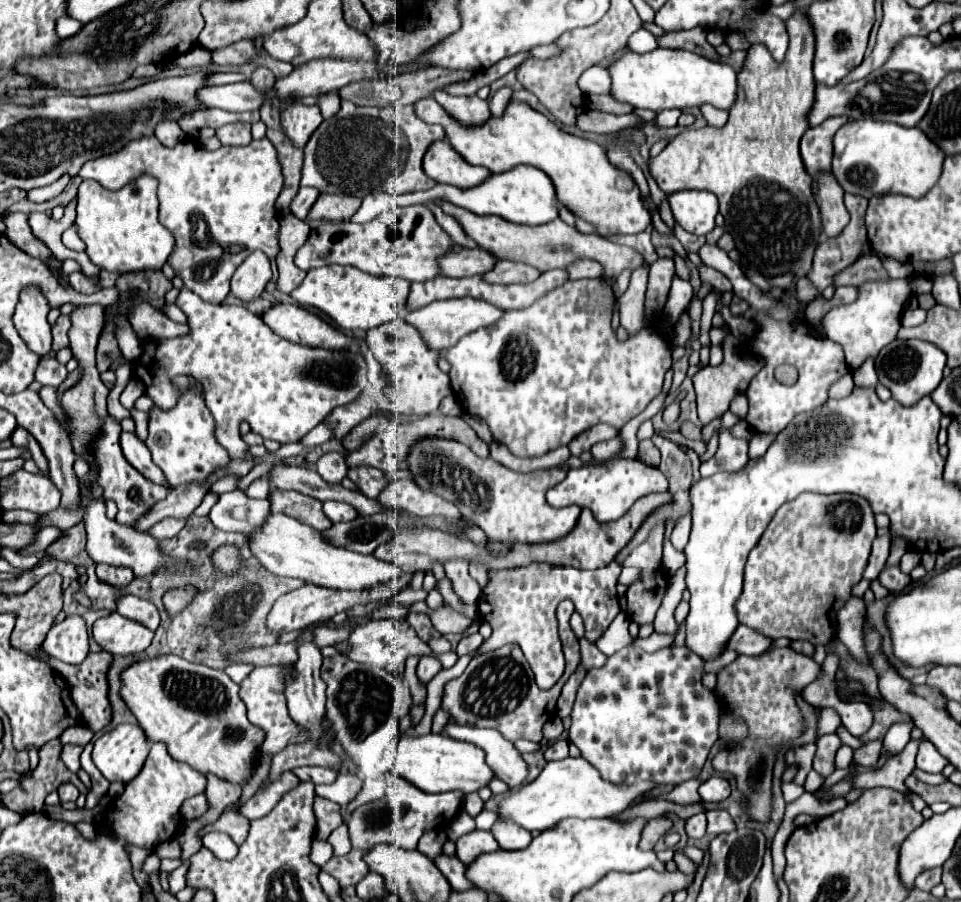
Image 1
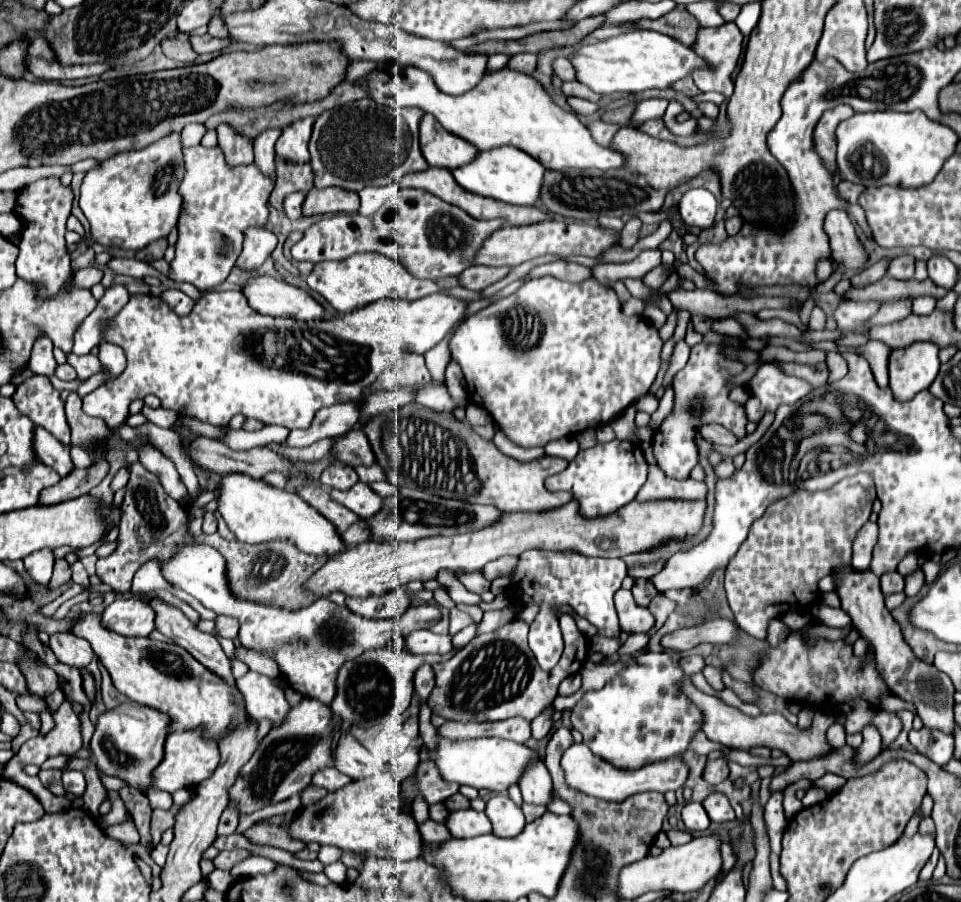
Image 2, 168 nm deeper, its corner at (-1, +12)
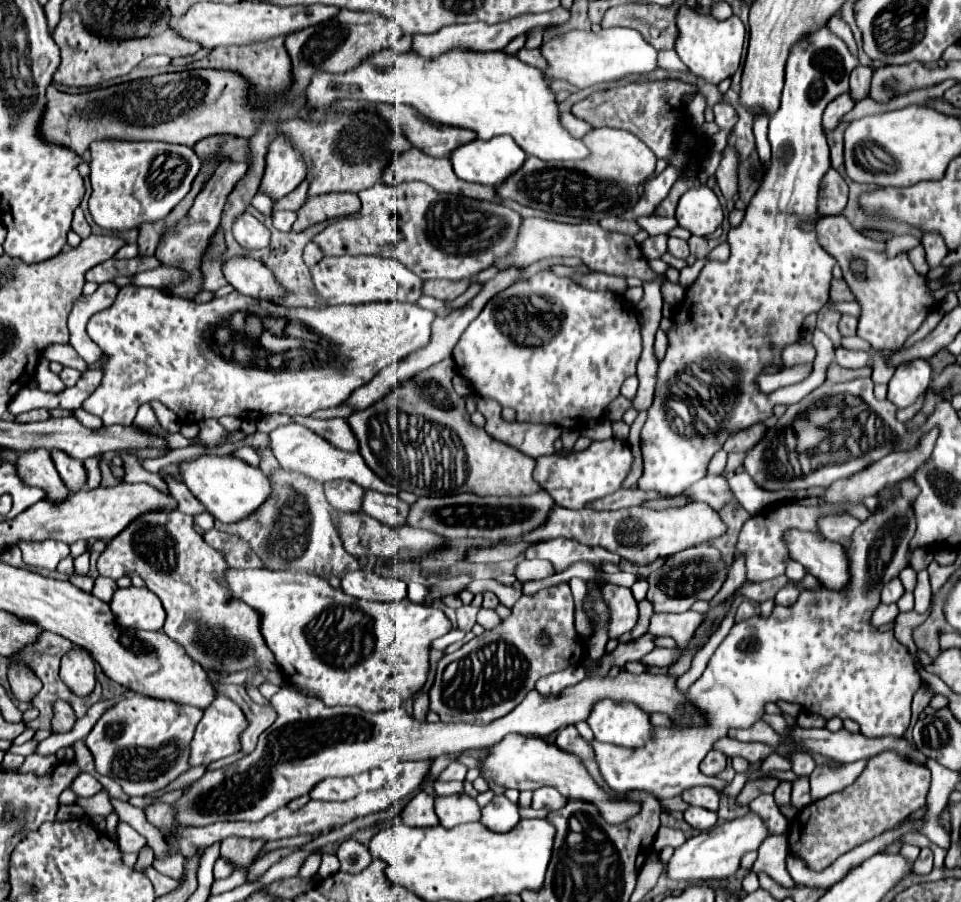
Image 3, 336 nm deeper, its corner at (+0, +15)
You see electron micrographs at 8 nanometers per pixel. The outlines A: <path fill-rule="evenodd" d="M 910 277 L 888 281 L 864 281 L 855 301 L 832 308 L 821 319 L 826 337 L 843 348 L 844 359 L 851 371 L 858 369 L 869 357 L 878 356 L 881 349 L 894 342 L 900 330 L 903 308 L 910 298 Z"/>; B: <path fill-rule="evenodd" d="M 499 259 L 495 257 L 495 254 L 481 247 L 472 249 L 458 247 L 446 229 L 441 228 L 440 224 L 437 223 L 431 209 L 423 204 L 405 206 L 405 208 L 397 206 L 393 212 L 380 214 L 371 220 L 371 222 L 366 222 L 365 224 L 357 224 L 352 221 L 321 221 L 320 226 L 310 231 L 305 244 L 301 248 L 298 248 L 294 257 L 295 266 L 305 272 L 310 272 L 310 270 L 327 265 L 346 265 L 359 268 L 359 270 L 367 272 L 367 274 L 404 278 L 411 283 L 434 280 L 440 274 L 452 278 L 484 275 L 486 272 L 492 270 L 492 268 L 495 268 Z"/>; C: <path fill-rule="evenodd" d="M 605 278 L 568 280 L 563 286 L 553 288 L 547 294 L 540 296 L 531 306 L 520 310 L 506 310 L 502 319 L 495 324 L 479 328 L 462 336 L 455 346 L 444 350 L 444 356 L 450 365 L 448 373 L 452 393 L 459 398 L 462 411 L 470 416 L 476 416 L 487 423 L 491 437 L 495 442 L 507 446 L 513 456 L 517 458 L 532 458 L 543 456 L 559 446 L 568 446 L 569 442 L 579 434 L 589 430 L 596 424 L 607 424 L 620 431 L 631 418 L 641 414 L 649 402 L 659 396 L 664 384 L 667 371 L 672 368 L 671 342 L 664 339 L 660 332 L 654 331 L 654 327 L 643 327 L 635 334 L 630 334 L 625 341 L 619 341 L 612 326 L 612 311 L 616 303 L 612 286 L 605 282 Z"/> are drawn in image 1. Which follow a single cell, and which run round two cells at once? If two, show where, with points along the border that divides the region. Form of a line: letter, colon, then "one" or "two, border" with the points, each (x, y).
A: one
B: two, border (457, 246), (437, 261), (441, 273)
C: one

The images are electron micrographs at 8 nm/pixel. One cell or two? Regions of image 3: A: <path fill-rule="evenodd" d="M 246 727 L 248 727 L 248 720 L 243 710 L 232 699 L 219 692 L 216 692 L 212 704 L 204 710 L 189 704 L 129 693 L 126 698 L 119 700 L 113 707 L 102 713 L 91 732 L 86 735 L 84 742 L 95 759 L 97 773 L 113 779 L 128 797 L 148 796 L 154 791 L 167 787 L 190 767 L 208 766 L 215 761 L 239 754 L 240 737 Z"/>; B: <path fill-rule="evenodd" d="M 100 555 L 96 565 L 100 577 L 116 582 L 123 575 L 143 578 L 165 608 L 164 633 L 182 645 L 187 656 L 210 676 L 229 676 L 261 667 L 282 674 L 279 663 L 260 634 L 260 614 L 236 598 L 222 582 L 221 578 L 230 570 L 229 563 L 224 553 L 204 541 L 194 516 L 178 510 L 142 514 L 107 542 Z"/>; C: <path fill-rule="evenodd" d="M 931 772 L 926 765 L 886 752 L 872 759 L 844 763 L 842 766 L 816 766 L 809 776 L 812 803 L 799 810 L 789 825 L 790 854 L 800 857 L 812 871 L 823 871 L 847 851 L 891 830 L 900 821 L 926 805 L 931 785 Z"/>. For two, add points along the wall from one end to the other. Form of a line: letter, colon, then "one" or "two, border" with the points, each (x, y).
A: two, border (204, 710), (190, 740), (187, 761), (190, 766)
B: one
C: two, border (867, 760), (865, 767), (852, 783), (845, 788), (812, 801)

